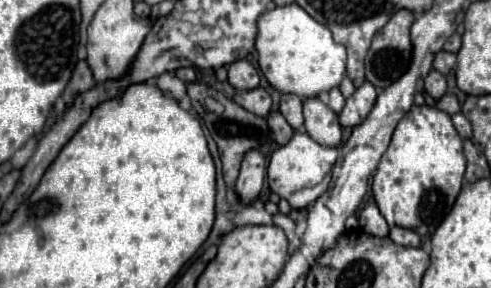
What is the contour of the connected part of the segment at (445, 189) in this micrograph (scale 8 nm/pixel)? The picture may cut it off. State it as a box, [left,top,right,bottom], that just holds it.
[373,106,465,236]

